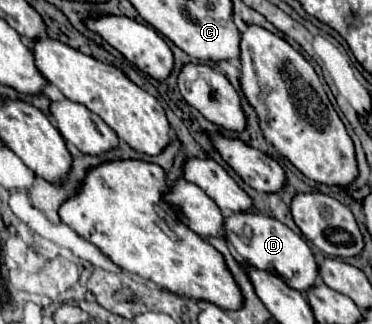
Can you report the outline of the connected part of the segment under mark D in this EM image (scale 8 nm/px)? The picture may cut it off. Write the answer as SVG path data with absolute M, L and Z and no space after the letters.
M240 212L226 218L226 240L250 266L280 276L290 288L298 292L308 292L318 282L318 264L306 240L266 214Z

